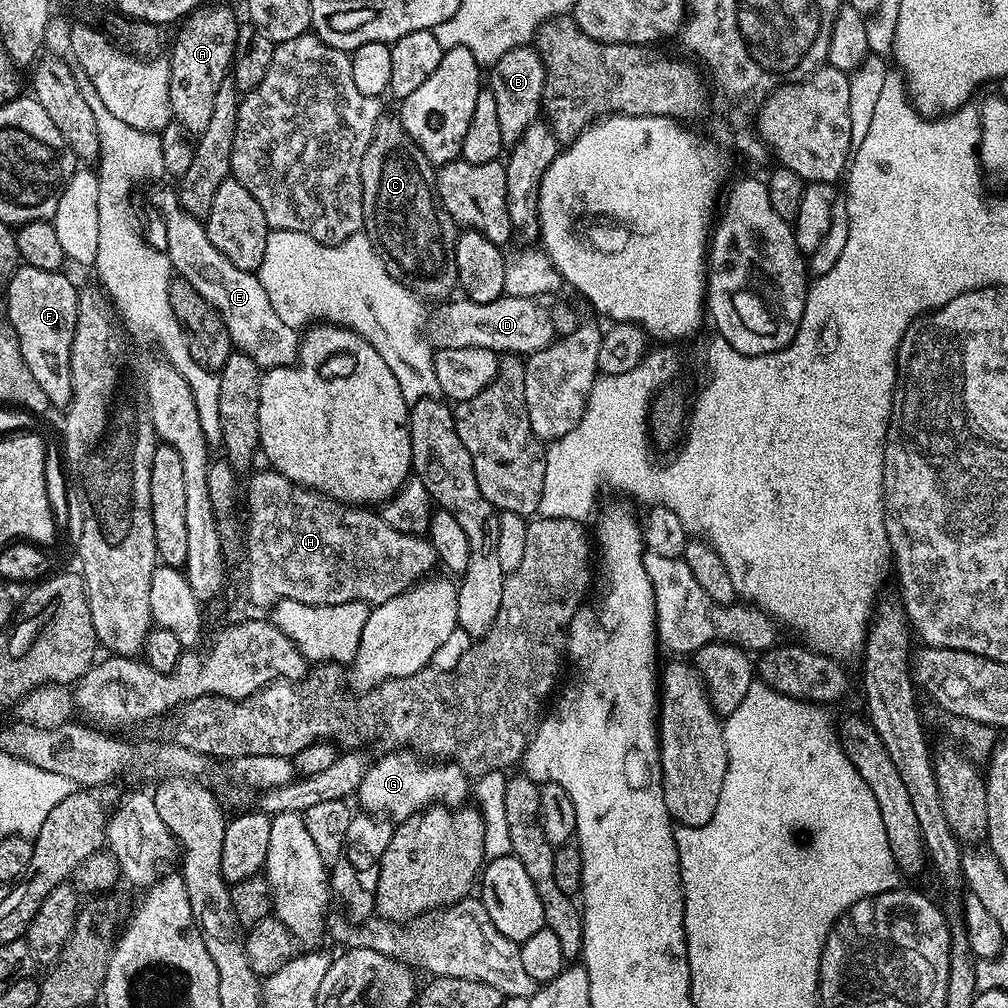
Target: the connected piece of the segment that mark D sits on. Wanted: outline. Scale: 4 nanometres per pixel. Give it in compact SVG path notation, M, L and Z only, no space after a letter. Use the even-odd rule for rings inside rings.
M499 296L494 302L474 302L467 298L449 299L441 303L436 313L426 320L426 335L433 347L465 348L478 346L497 354L511 354L521 358L533 356L538 350L549 348L558 337L573 332L578 317L560 304L551 312L543 299L535 296Z

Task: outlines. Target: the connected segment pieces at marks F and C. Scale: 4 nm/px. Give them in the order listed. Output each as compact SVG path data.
M24 264L8 279L8 313L6 319L18 330L18 346L22 346L22 358L30 366L30 374L46 393L53 409L67 408L72 397L70 386L70 346L74 342L74 326L78 318L80 292L63 271L38 270Z
M381 115L374 130L374 138L370 146L366 146L366 154L362 154L360 177L364 211L363 231L367 232L370 242L382 258L382 266L386 266L390 278L402 282L411 292L428 302L447 301L458 288L454 262L458 225L450 218L450 214L440 207L440 201L434 191L436 174L437 169L426 158L426 154L422 154L410 134L406 134L399 115Z

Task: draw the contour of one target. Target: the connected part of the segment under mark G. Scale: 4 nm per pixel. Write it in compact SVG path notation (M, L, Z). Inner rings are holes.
M390 750L381 760L368 765L358 789L360 804L365 813L383 814L399 822L415 812L436 805L460 806L470 794L470 778L451 762L429 762L412 750Z

